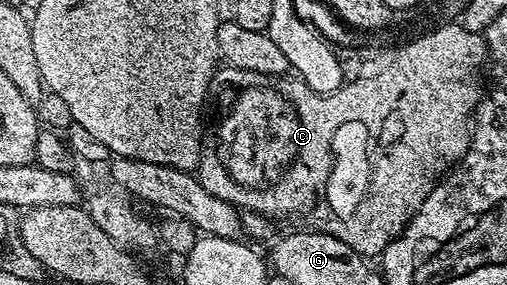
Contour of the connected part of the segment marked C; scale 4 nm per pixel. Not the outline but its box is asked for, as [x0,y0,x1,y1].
[196,24,488,256]

